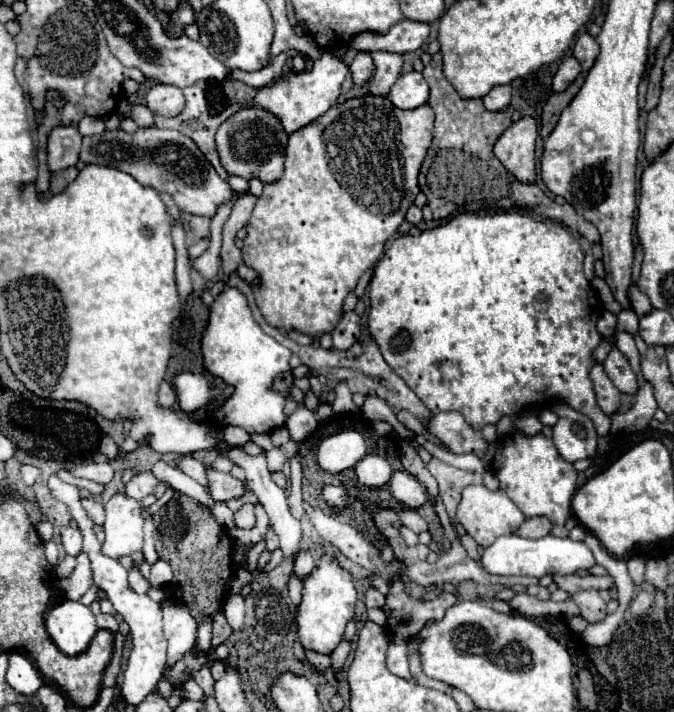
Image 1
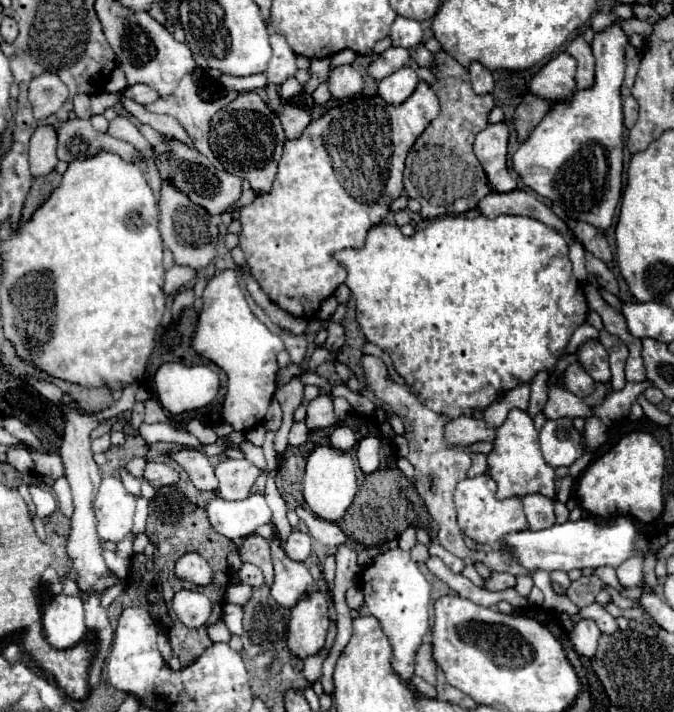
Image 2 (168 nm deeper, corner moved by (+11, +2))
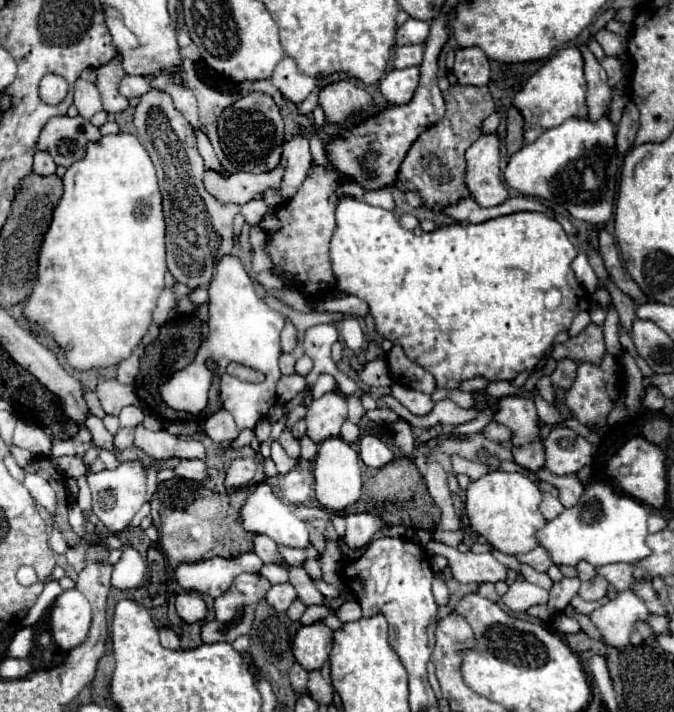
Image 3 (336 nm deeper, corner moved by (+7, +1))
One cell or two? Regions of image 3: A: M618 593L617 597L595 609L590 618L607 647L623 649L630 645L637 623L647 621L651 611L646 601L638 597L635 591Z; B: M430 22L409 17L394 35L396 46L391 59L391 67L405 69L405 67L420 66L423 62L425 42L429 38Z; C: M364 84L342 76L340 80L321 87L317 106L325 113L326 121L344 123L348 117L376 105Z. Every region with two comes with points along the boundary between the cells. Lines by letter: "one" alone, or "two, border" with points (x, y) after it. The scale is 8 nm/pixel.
A: one
B: two, border (423, 44), (407, 44), (395, 47)
C: one

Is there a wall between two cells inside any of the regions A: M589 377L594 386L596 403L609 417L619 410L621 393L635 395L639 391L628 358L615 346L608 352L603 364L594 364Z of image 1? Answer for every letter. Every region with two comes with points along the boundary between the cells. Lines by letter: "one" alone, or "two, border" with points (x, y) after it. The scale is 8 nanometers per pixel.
A: two, border (602, 364), (605, 375), (621, 392)

